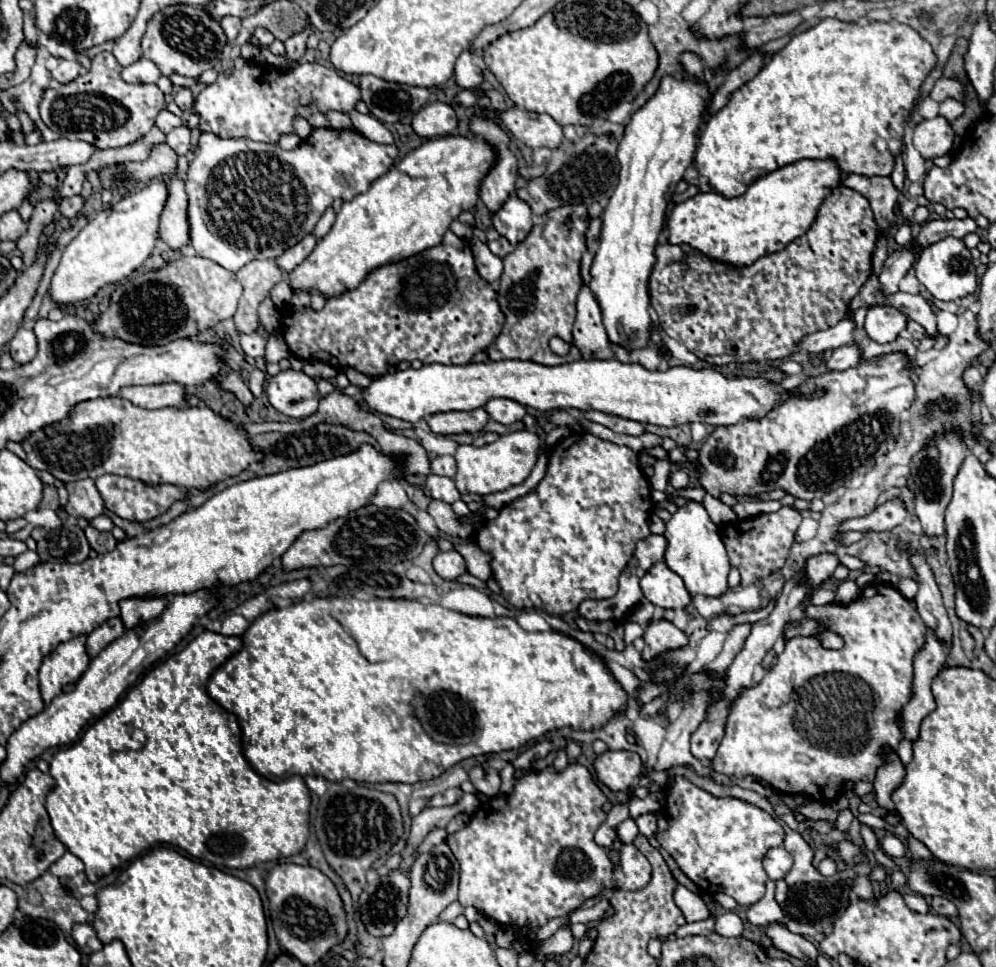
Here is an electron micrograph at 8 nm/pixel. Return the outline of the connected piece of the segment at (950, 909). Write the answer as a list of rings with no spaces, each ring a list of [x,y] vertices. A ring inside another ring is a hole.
[[[932,897],[930,901],[930,909],[936,913],[936,915],[944,915],[944,917],[956,917],[958,915],[958,909],[954,907],[954,903],[946,897]]]

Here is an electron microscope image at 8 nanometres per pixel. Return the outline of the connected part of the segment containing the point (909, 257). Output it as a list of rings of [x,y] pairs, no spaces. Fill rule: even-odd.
[[[898,249],[892,255],[888,255],[888,259],[884,263],[884,269],[878,275],[880,291],[884,295],[898,293],[898,283],[908,273],[912,263],[914,263],[914,253],[910,249]]]

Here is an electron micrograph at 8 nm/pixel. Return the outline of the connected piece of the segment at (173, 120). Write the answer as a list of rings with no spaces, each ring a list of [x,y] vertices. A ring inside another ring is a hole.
[[[162,109],[162,111],[158,113],[158,117],[156,117],[156,127],[158,127],[162,133],[170,133],[172,129],[180,127],[182,123],[184,123],[184,121],[182,121],[180,117],[172,115],[172,113],[166,111],[166,109]]]

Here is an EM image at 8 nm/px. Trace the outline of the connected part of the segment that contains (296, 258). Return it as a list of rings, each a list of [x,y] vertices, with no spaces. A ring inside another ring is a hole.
[[[314,233],[306,235],[306,239],[302,239],[300,243],[296,243],[294,247],[286,249],[286,251],[276,259],[278,265],[280,265],[284,271],[292,271],[298,263],[302,263],[302,261],[310,255],[310,251],[314,249],[316,241],[318,241],[318,239],[314,237]]]

